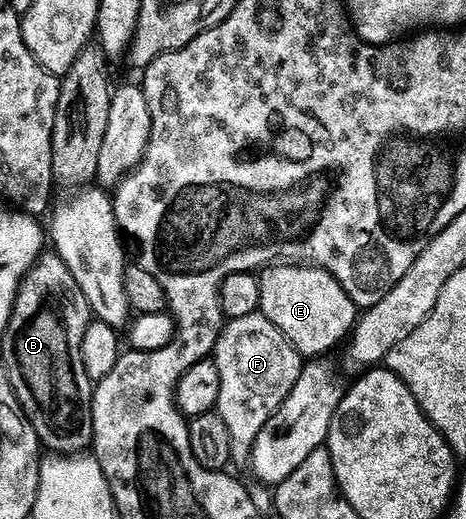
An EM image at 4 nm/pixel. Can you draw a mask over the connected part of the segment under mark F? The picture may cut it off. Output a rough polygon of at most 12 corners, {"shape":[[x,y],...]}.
{"shape":[[258,312],[224,323],[215,412],[233,462],[295,388],[303,355]]}

